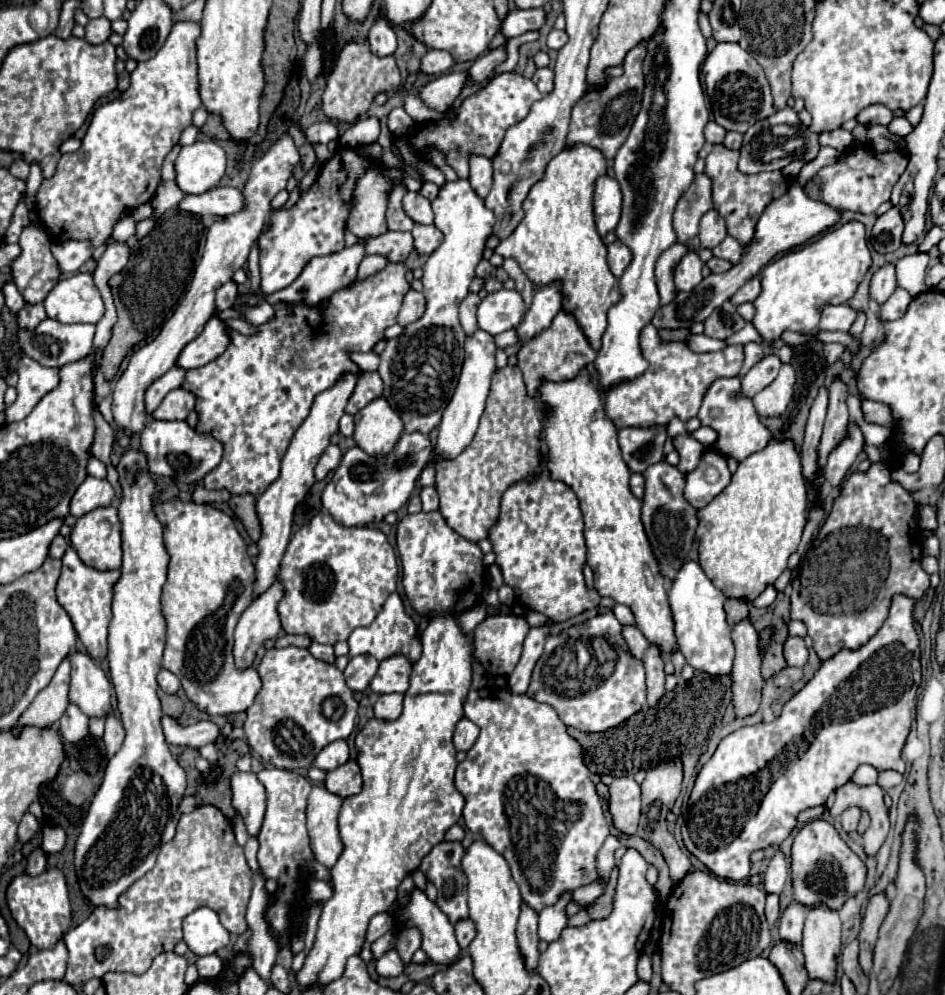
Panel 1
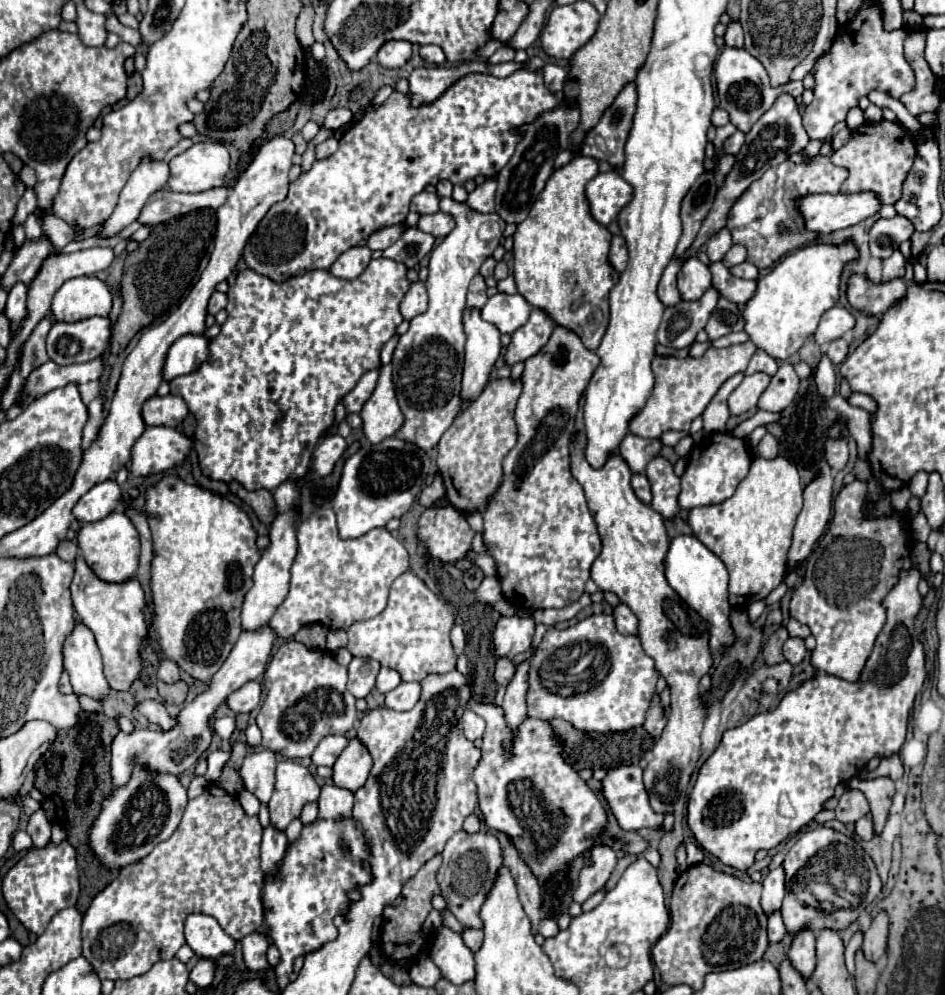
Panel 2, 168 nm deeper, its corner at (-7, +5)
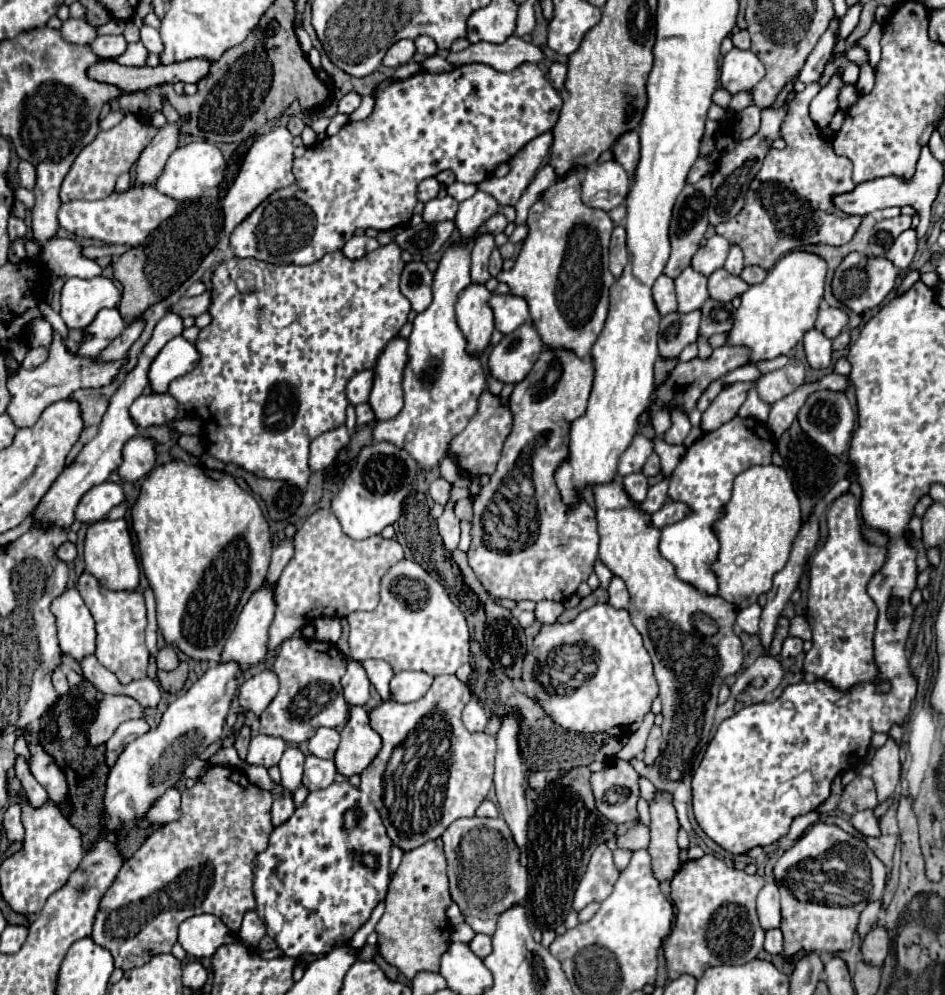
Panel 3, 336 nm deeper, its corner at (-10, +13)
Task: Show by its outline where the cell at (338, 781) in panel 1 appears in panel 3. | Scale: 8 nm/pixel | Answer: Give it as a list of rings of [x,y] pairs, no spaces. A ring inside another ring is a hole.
[[[351,707],[349,721],[341,729],[341,745],[335,753],[337,771],[345,777],[359,775],[379,753],[381,737],[369,725],[369,713],[363,707]]]

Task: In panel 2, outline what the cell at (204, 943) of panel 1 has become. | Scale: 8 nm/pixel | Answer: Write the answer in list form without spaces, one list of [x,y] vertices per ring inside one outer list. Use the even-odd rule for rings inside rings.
[[[192,913],[184,923],[186,943],[200,957],[216,959],[234,951],[234,939],[218,925],[218,921],[204,913]]]

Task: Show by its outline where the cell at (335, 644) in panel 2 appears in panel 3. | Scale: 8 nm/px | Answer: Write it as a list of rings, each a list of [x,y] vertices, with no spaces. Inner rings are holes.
[[[319,617],[319,619],[311,621],[311,625],[315,629],[315,635],[313,635],[315,641],[331,641],[331,643],[337,643],[337,639],[341,635],[339,619],[335,619],[335,617]]]

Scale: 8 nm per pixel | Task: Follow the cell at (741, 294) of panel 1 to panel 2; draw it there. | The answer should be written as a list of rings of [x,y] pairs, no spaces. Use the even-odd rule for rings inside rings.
[[[722,261],[712,263],[710,271],[712,271],[712,283],[720,291],[722,297],[726,297],[738,305],[744,305],[746,301],[750,301],[750,297],[754,297],[756,281],[732,277],[732,273],[726,269],[726,265]]]

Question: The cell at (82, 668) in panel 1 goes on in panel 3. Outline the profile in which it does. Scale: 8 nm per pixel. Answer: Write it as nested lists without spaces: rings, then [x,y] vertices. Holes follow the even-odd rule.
[[[75,587],[65,589],[65,593],[61,593],[57,599],[53,599],[51,613],[57,619],[59,645],[61,645],[63,653],[71,655],[75,661],[81,661],[85,655],[95,653],[95,621],[93,621],[87,605],[83,603],[83,599]]]

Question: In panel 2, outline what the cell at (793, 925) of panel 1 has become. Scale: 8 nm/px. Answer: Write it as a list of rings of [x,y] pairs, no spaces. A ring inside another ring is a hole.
[[[800,929],[798,933],[794,933],[792,937],[792,945],[788,951],[788,957],[792,961],[792,965],[808,979],[816,967],[816,935],[812,929]]]

